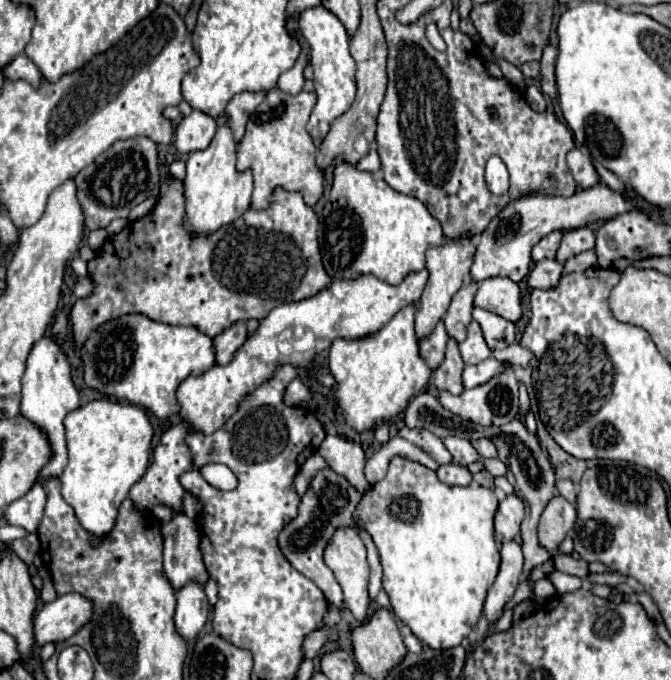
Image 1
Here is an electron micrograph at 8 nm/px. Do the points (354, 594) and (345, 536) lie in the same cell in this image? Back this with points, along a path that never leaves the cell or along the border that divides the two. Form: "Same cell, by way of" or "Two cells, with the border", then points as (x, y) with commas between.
Same cell, by way of (354, 565)

